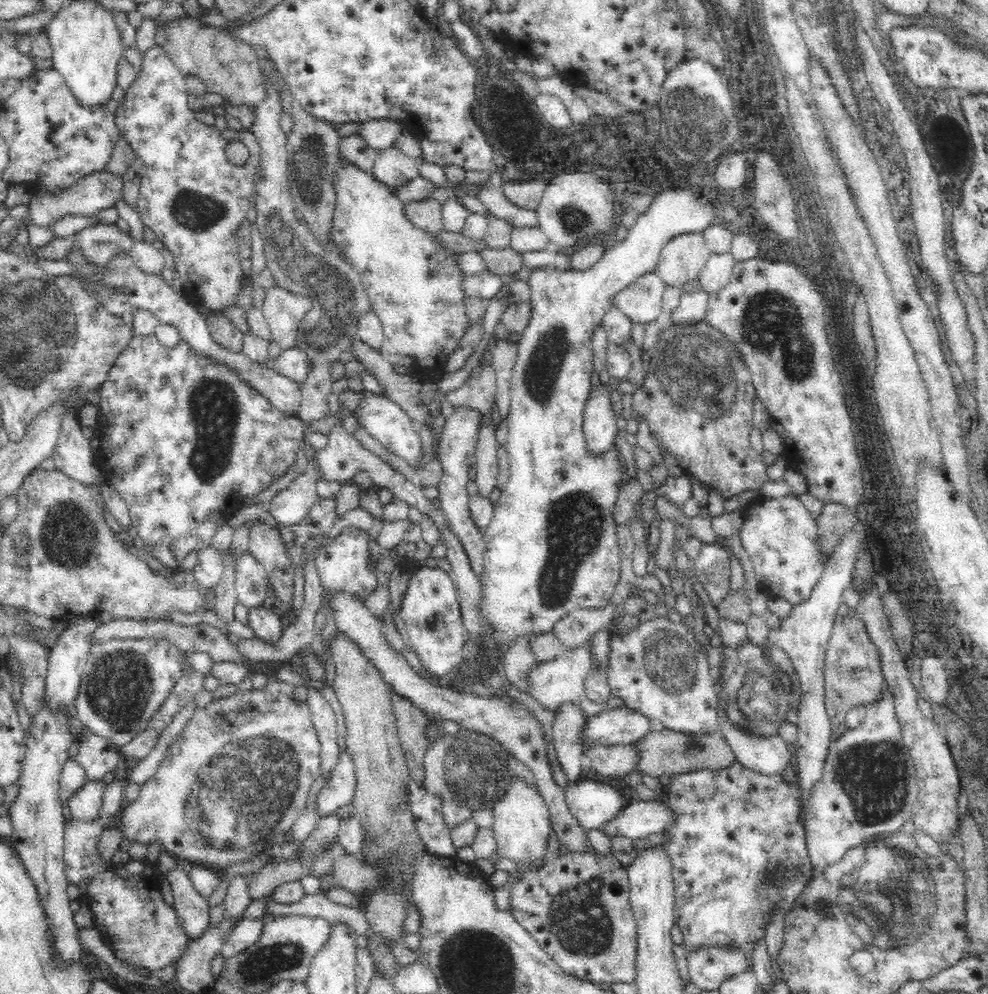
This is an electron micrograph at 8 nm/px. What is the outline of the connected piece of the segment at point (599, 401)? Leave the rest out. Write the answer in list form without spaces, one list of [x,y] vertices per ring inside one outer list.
[[[598,386],[592,389],[583,413],[582,435],[587,456],[602,458],[613,448],[615,427],[609,396]]]

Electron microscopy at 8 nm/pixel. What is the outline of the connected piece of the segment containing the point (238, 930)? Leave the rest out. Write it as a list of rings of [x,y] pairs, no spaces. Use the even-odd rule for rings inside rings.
[[[242,916],[238,918],[233,930],[230,931],[228,941],[219,951],[220,956],[230,957],[243,952],[249,945],[252,945],[259,938],[262,929],[261,918],[254,916]]]

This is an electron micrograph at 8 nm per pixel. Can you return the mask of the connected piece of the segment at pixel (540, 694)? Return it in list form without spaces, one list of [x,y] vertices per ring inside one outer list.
[[[577,647],[576,649],[565,649],[560,656],[554,658],[554,660],[548,662],[534,662],[532,666],[528,666],[528,670],[525,673],[525,680],[527,681],[525,692],[527,692],[534,700],[538,700],[544,708],[554,711],[556,706],[560,704],[562,700],[576,700],[578,696],[583,698],[581,700],[581,706],[586,711],[587,716],[599,713],[605,709],[604,706],[594,704],[585,695],[583,689],[583,681],[590,670],[590,659],[588,659],[588,649],[584,647]]]

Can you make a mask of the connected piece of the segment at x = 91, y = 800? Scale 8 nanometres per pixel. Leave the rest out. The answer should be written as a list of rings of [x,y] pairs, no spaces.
[[[84,780],[84,784],[72,795],[68,804],[72,818],[93,821],[100,816],[107,784],[100,780]]]

